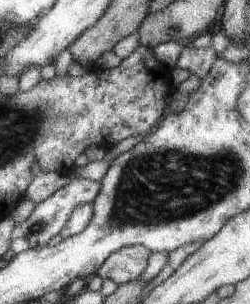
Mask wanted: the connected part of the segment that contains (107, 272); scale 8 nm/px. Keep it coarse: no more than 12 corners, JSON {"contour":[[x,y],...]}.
{"contour":[[143,245],[120,248],[97,274],[118,285],[143,274],[150,253]]}

